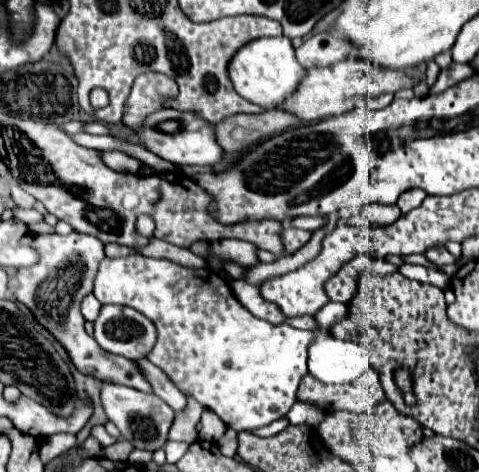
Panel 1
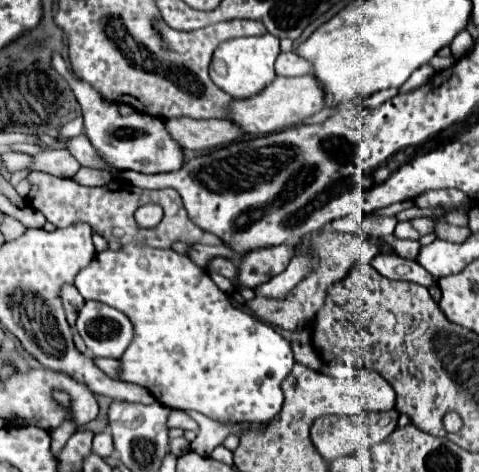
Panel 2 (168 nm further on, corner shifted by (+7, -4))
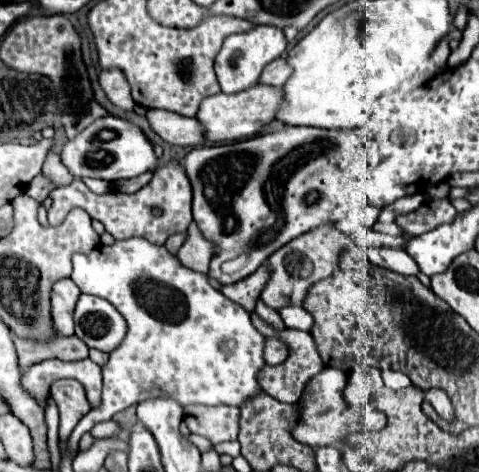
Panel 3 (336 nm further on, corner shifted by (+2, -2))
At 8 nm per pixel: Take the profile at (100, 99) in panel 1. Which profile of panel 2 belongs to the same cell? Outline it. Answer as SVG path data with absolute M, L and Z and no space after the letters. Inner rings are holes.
M77 118L77 120L73 120L73 122L65 124L65 126L59 130L59 134L57 134L57 138L55 138L55 140L71 138L71 136L77 136L77 134L81 134L81 132L83 132L83 118Z

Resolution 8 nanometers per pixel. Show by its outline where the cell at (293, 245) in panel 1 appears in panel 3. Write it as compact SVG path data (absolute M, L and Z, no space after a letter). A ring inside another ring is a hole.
M262 264L254 274L250 274L250 278L238 280L236 284L230 284L230 286L222 286L220 292L226 298L230 298L232 302L238 302L248 312L252 312L254 306L256 306L256 300L258 300L260 292L268 284L268 280L270 280L270 266Z

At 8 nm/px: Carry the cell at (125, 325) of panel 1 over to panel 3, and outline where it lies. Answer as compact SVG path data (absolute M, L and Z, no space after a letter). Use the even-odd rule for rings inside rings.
M88 294L80 296L74 310L74 322L76 336L90 348L102 352L112 352L114 348L118 348L128 332L126 320L118 310L114 310L108 300Z

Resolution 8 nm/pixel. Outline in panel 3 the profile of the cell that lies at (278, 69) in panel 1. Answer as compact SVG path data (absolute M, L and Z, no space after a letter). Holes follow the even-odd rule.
M256 26L250 32L228 36L224 40L224 46L218 52L216 64L214 64L222 92L236 94L236 92L248 90L254 84L258 84L264 66L270 64L272 60L276 60L278 56L282 56L284 50L286 50L286 38L284 38L284 32L278 30L276 26Z

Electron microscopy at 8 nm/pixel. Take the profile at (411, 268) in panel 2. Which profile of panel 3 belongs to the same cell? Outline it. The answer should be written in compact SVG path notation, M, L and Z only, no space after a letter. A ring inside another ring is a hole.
M382 246L382 248L370 248L366 254L372 264L392 270L392 272L398 272L398 274L418 276L418 272L420 272L414 258L410 258L410 254L406 254L404 250Z

